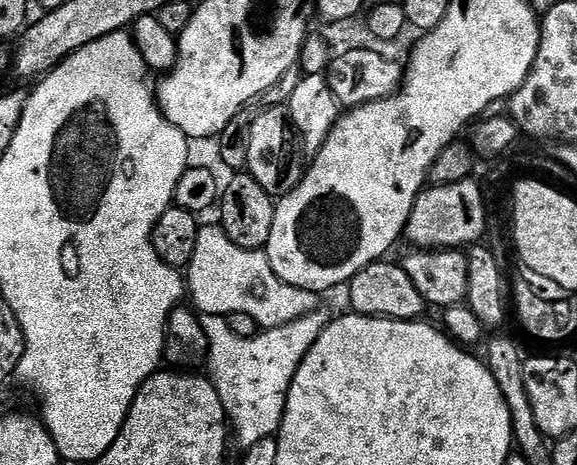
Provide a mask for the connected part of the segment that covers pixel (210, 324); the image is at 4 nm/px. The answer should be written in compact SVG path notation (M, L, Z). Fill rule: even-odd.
M318 309L299 317L299 321L266 327L255 335L237 335L229 328L229 320L224 315L201 315L200 321L209 346L207 378L215 385L219 401L223 401L227 423L232 438L233 435L237 438L238 448L274 438L281 430L291 381L305 360L305 354L329 326L331 315Z

